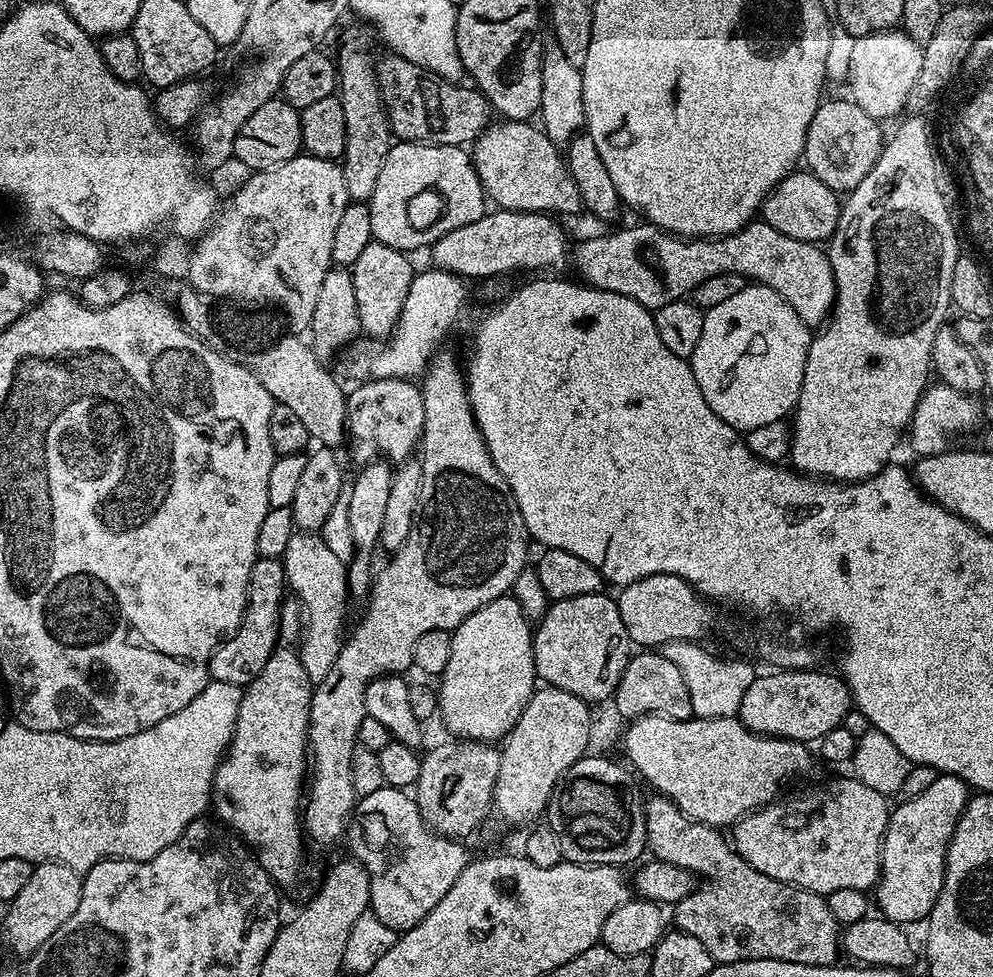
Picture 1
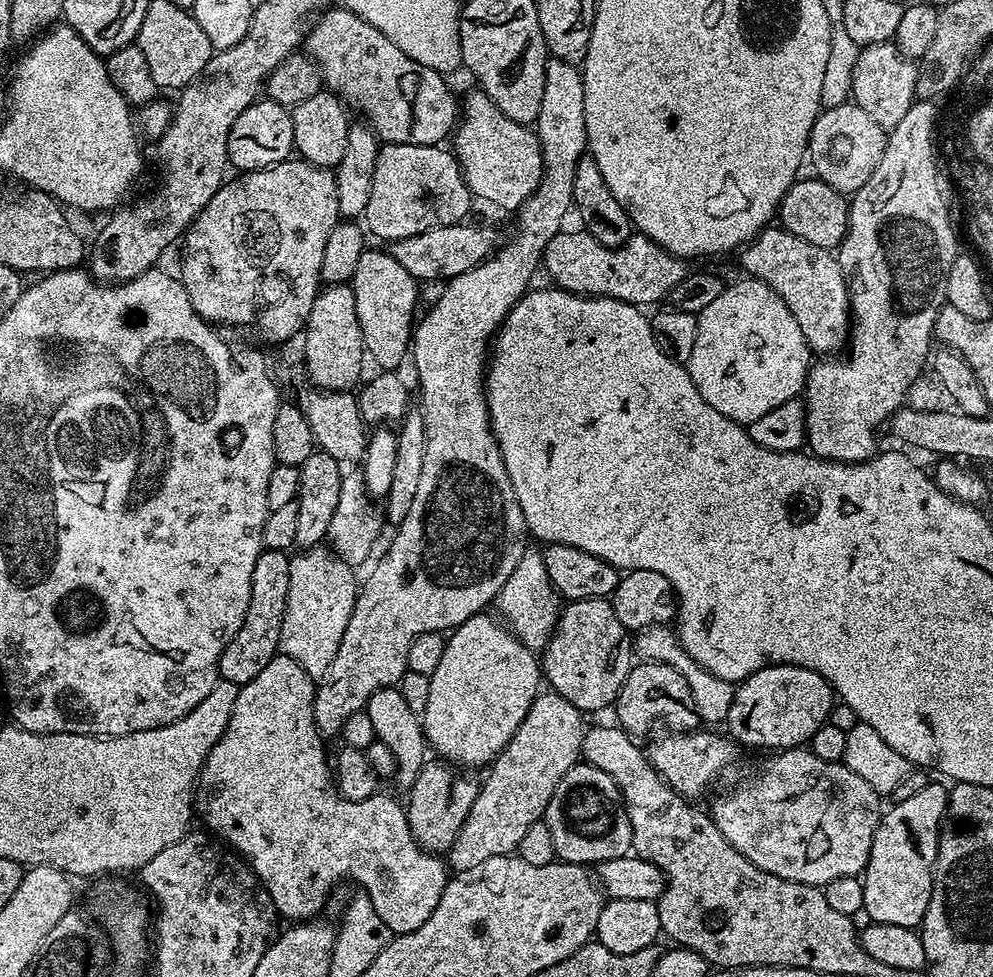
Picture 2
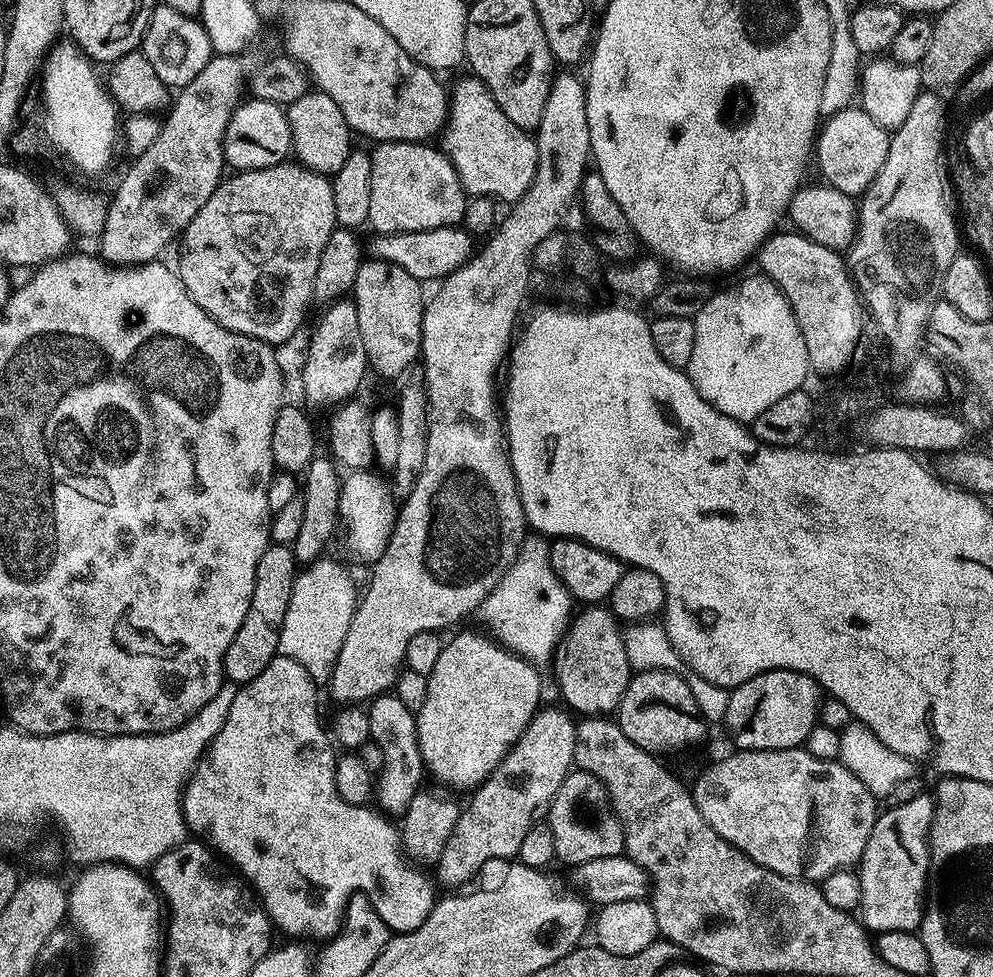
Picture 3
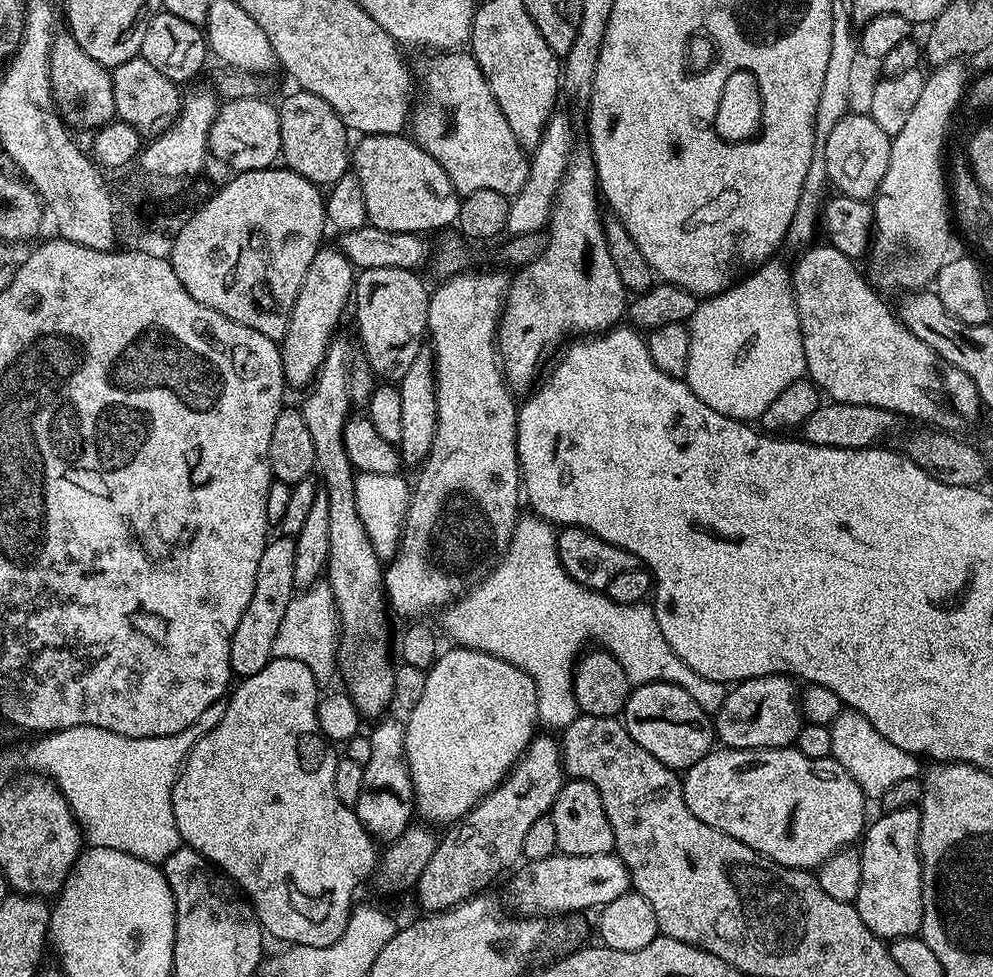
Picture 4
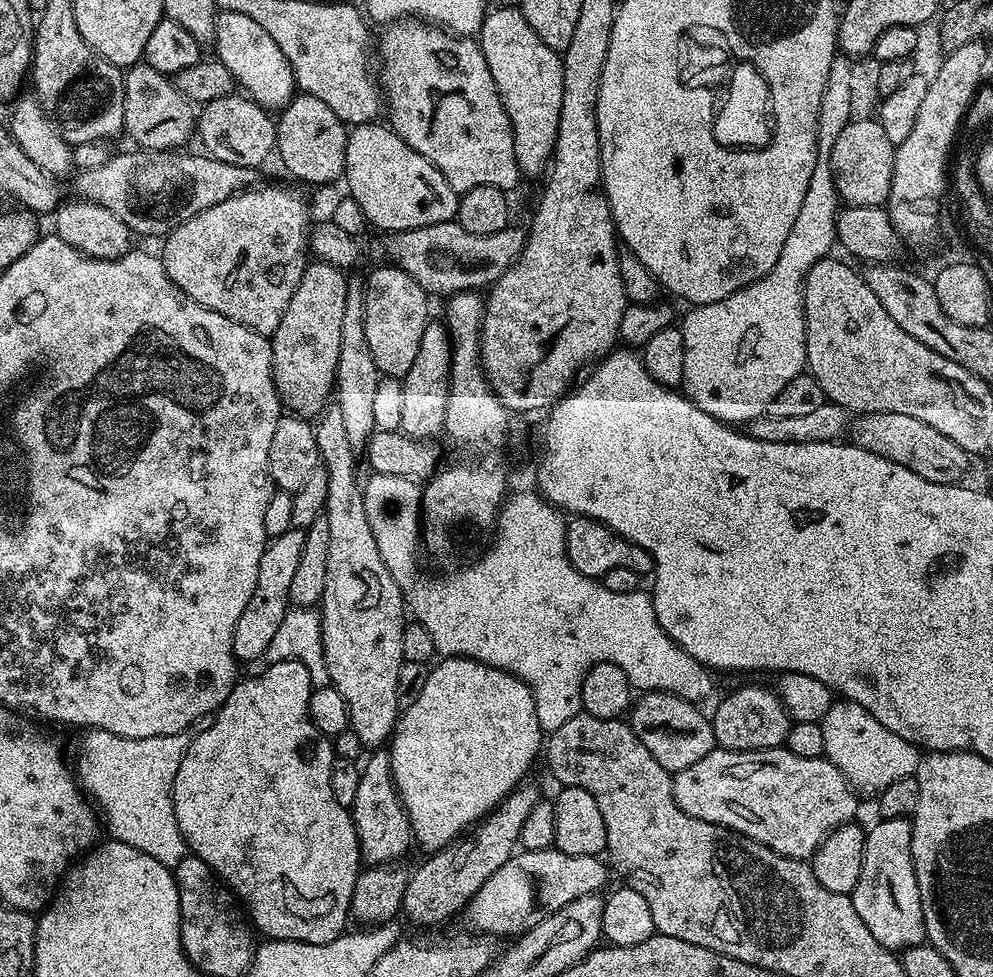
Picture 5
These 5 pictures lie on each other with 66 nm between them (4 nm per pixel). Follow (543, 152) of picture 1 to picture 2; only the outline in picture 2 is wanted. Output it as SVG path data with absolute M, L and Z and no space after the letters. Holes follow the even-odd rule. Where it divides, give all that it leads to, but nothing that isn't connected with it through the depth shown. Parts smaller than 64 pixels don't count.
M473 90L465 100L463 97L462 115L450 144L473 197L496 200L500 208L519 210L536 193L544 173L539 138L529 125L506 118L485 92Z

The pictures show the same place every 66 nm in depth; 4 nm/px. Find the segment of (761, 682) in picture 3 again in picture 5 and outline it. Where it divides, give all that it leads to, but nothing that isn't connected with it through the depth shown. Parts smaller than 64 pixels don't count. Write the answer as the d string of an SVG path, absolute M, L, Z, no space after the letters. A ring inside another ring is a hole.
M740 688L732 692L713 712L710 712L712 729L717 745L731 752L753 752L767 748L782 748L788 742L790 717L784 703L769 688Z

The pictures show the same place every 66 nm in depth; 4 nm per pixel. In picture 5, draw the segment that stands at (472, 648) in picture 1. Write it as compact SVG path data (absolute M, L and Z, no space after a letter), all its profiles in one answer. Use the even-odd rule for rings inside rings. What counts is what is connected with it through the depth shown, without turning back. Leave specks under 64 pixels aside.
M450 656L439 661L441 664L437 668L433 667L426 678L426 686L422 686L422 694L409 708L403 709L400 718L396 722L396 730L390 737L390 755L392 757L392 777L396 783L396 793L400 795L400 800L404 804L404 809L408 815L408 822L412 827L412 839L417 845L421 844L425 848L425 853L431 854L446 847L454 840L463 837L473 826L480 824L489 814L495 812L500 804L516 788L525 783L524 775L532 768L532 763L542 752L542 729L538 722L536 713L536 703L532 697L532 692L516 676L511 676L508 672L498 670L494 666L486 666L477 660L471 660L465 656Z

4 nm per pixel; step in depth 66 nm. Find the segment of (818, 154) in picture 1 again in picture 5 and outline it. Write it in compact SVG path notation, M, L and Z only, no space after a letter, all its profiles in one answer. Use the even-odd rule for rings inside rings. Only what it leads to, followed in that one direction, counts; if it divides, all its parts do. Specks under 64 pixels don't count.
M853 118L846 130L834 138L834 148L830 150L834 186L841 201L854 207L881 207L890 194L895 153L896 145L890 142L890 138L886 138L886 130L882 130L879 119Z

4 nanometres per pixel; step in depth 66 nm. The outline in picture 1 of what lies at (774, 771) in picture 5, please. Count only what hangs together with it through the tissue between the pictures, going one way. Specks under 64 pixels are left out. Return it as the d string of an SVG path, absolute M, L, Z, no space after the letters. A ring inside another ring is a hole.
M855 778L832 780L825 788L816 788L805 796L796 796L785 804L780 803L773 802L757 808L737 820L731 829L731 843L747 864L778 882L817 892L825 898L834 890L868 892L875 889L880 879L882 842L890 815L889 801L878 794L878 790L870 790L870 786Z

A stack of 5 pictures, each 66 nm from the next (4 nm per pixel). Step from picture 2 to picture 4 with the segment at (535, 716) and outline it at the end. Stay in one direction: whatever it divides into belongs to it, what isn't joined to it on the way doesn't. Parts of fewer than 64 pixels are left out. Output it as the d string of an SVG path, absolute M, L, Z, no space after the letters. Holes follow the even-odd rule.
M543 734L533 737L527 750L508 773L506 779L490 795L480 800L461 821L451 825L445 831L447 832L445 836L437 841L434 855L430 858L426 870L422 870L414 889L414 895L420 899L420 904L424 907L423 911L428 914L444 912L447 908L453 908L464 900L470 900L473 896L483 893L487 889L484 887L499 872L509 867L510 870L521 859L523 839L526 838L531 823L551 811L551 806L557 798L563 781L563 761L560 759L560 747L557 739L543 736Z

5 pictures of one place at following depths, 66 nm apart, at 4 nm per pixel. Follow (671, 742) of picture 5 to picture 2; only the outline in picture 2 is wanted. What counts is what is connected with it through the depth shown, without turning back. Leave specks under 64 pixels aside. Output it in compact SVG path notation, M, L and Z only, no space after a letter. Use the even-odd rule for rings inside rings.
M633 663L630 674L616 699L615 712L617 718L620 719L617 720L619 727L633 738L641 738L640 736L654 731L655 728L665 728L662 730L668 734L687 734L697 731L702 724L694 706L694 694L690 694L690 686L686 686L686 678L682 678L682 674L678 674L678 670L674 670L674 666L666 666L665 664Z

